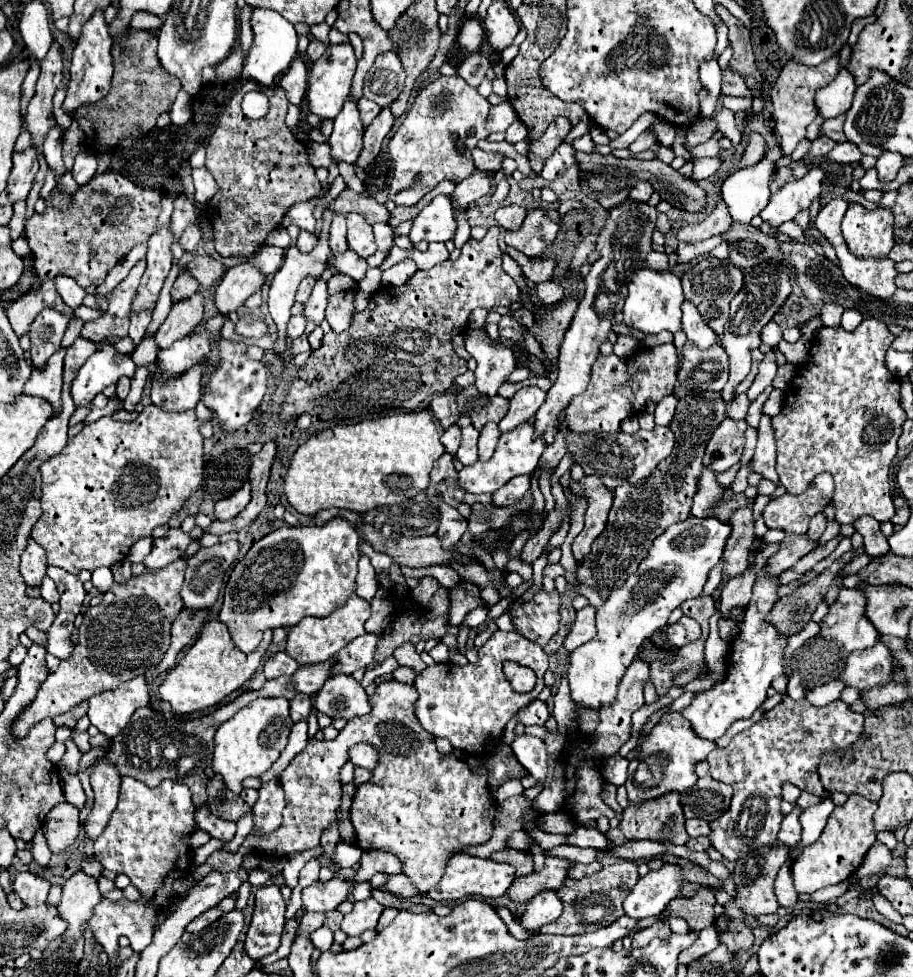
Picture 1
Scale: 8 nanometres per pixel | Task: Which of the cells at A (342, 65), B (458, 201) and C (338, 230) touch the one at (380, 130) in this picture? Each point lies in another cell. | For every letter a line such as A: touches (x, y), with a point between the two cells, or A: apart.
A: apart
B: apart
C: apart

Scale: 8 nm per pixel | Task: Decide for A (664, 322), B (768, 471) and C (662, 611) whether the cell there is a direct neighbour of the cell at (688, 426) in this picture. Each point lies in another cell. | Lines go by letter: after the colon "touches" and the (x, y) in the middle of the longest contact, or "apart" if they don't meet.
A: apart
B: apart
C: touches (644, 557)

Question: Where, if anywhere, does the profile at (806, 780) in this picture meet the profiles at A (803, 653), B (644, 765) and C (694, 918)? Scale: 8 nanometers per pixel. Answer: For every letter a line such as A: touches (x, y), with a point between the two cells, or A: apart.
A: touches (793, 698)
B: touches (709, 753)
C: apart

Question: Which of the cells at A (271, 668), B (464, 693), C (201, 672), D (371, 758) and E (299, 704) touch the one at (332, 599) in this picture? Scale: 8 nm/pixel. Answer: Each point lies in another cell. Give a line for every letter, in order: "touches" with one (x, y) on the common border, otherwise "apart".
A: apart
B: apart
C: touches (235, 642)
D: apart
E: apart

